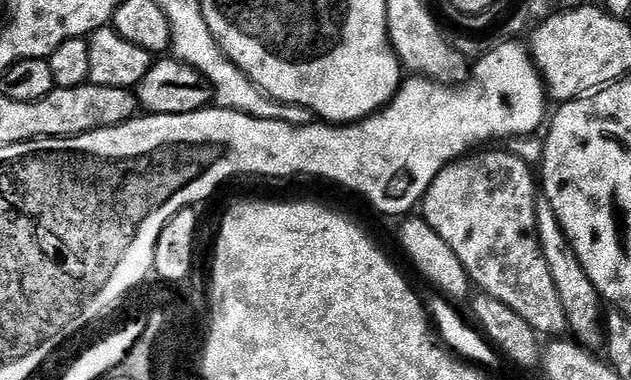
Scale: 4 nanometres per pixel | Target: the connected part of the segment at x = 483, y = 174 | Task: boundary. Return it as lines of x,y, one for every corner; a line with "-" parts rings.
476,151
471,155
456,158
446,167
442,167
442,171
438,171
436,178
430,183
428,190
424,192
422,198
422,216
430,227
434,227
434,231
438,231
438,235
442,235
442,239
450,247
450,251
454,251
454,255
458,255
458,259
462,263
462,267
468,273
469,282
479,292
484,293
488,297
498,299
498,303
506,303
506,307
510,307
510,311
514,311
518,315
522,315
522,319
526,319
526,323
531,329
535,329
537,334
543,335
548,339
560,339
569,332
568,316
566,311
562,311
562,299
558,299
558,287
554,287
554,279
550,275
550,267
546,267
546,259
542,255
542,247
540,240
536,234
536,199
538,196
538,185
532,182
532,173
528,170
528,165
520,157
515,157
512,153
480,153
484,151

